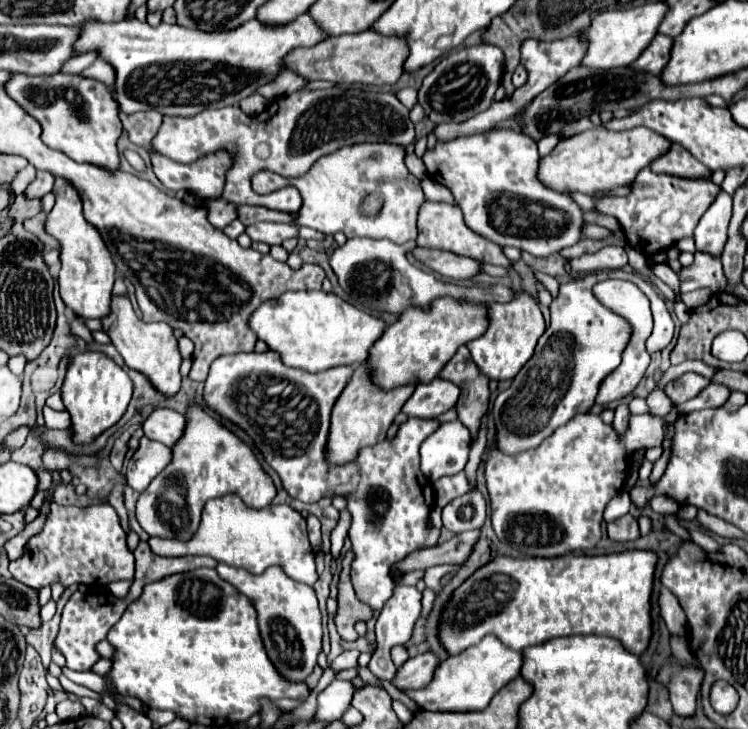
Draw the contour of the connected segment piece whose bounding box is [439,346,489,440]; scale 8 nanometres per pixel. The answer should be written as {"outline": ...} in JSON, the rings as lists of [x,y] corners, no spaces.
{"outline":[[[461,346],[457,350],[457,354],[447,362],[447,366],[441,370],[439,376],[461,388],[461,396],[459,396],[459,402],[455,408],[457,408],[461,424],[465,424],[469,428],[473,440],[477,440],[481,418],[485,416],[485,412],[489,408],[487,376],[483,376],[475,368],[465,346]]]}

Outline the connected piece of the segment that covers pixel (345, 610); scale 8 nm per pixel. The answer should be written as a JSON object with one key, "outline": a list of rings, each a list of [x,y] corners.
{"outline":[[[349,550],[341,562],[341,574],[339,574],[339,584],[337,584],[339,606],[337,606],[337,614],[335,614],[337,632],[347,642],[357,640],[357,632],[355,632],[357,622],[369,622],[371,620],[371,608],[367,604],[361,604],[353,592],[351,578],[349,578],[351,562],[353,562],[353,552]]]}

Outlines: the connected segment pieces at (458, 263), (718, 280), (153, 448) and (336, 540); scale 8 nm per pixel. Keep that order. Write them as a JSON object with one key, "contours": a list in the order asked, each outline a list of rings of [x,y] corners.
{"contours":[[[[415,248],[413,256],[429,266],[431,270],[439,272],[445,278],[453,280],[469,280],[477,274],[481,274],[481,262],[465,256],[457,256],[453,252],[443,250],[427,250],[427,248]]],[[[695,252],[695,262],[689,268],[683,268],[679,278],[681,278],[681,292],[693,292],[699,288],[711,288],[713,292],[723,292],[727,286],[721,258],[707,252]]],[[[143,436],[139,448],[131,458],[131,464],[127,466],[125,474],[127,486],[133,488],[137,494],[145,492],[151,480],[157,474],[161,474],[169,462],[171,462],[171,448]]],[[[343,510],[337,528],[331,532],[331,558],[339,558],[341,548],[343,548],[343,540],[345,540],[347,530],[349,530],[349,524],[351,524],[351,522],[349,522],[349,512]]]]}

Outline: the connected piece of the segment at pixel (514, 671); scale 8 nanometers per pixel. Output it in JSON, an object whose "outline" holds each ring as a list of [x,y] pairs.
{"outline":[[[489,634],[477,646],[471,646],[441,662],[435,672],[435,680],[427,688],[407,690],[407,696],[415,700],[419,708],[433,712],[483,710],[509,680],[515,680],[521,674],[521,666],[523,652],[505,646],[495,634]]]}

